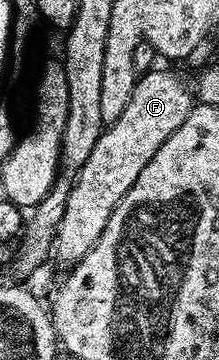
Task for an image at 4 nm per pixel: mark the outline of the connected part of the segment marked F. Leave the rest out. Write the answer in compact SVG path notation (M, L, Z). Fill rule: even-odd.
M158 72L141 74L135 80L128 107L124 107L124 115L120 115L120 119L109 122L108 128L100 135L96 147L92 147L92 155L88 155L88 159L82 164L82 170L73 178L64 215L60 219L58 230L54 233L52 246L52 257L55 257L60 264L66 265L65 267L77 265L80 259L84 259L84 255L88 255L88 251L92 251L104 227L108 227L108 219L112 211L118 206L120 199L128 195L128 187L136 183L136 175L140 175L140 171L148 167L148 159L152 159L152 155L160 151L168 135L172 135L172 131L176 131L176 127L180 127L180 123L184 123L184 119L188 119L188 115L194 110L196 98L191 86L189 84L186 86L174 73Z

